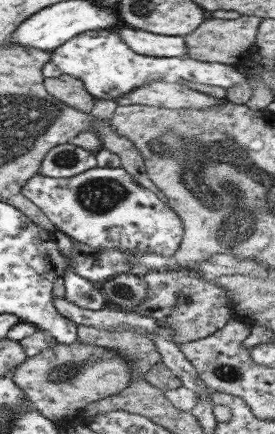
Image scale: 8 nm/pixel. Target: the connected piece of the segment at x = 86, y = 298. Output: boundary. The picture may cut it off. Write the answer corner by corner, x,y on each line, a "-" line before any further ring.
72,268
65,271
63,278
66,289
64,299
70,301
72,305
78,305
78,307
93,311
107,307
108,301
101,292
99,285
75,274

